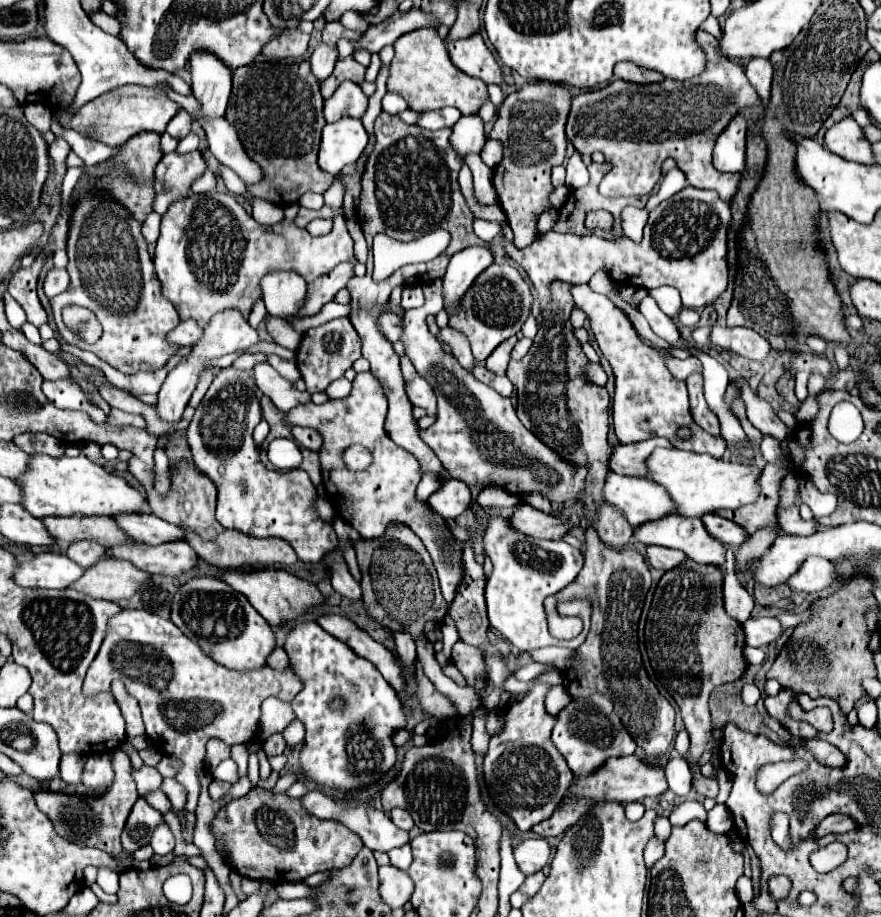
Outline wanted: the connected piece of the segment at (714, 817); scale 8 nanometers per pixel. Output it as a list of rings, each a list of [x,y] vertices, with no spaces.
[[[718,803],[712,811],[708,811],[706,825],[714,833],[728,833],[732,829],[732,819],[730,819],[728,809],[722,803]]]

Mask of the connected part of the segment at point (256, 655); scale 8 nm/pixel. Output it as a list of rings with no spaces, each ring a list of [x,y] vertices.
[[[194,577],[178,589],[172,601],[172,623],[216,663],[234,671],[262,669],[276,647],[276,637],[268,621],[242,593],[216,577]]]

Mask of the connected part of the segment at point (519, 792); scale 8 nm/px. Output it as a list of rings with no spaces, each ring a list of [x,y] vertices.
[[[536,683],[526,703],[510,707],[506,715],[506,729],[498,737],[490,739],[488,753],[484,757],[484,781],[494,805],[506,813],[520,831],[530,831],[534,825],[548,819],[562,803],[574,775],[566,765],[566,759],[550,739],[556,725],[556,715],[550,715],[544,707],[544,697],[552,685]]]

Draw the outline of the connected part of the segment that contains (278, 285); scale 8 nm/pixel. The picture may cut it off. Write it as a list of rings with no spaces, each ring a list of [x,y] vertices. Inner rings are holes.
[[[274,271],[262,279],[262,299],[272,317],[290,317],[302,307],[306,281],[292,271]]]

